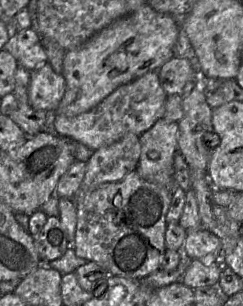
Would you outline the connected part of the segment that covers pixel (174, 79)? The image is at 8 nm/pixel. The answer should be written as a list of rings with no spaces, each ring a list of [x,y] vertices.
[[[172,58],[155,71],[158,72],[161,86],[168,96],[183,96],[186,84],[196,79],[196,71],[190,61],[184,58]]]

